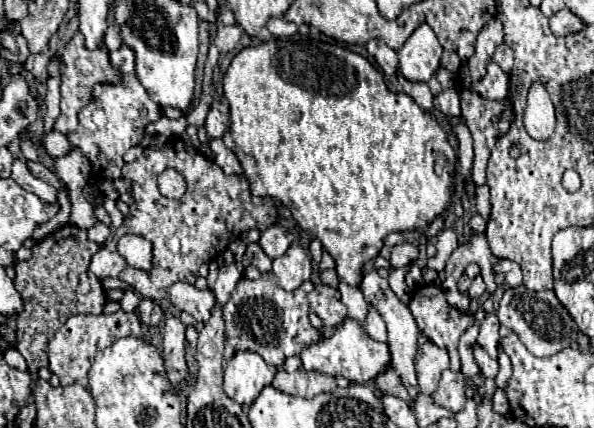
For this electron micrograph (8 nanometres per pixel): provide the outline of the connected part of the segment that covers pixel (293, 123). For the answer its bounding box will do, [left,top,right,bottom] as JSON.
[223,36,457,286]

